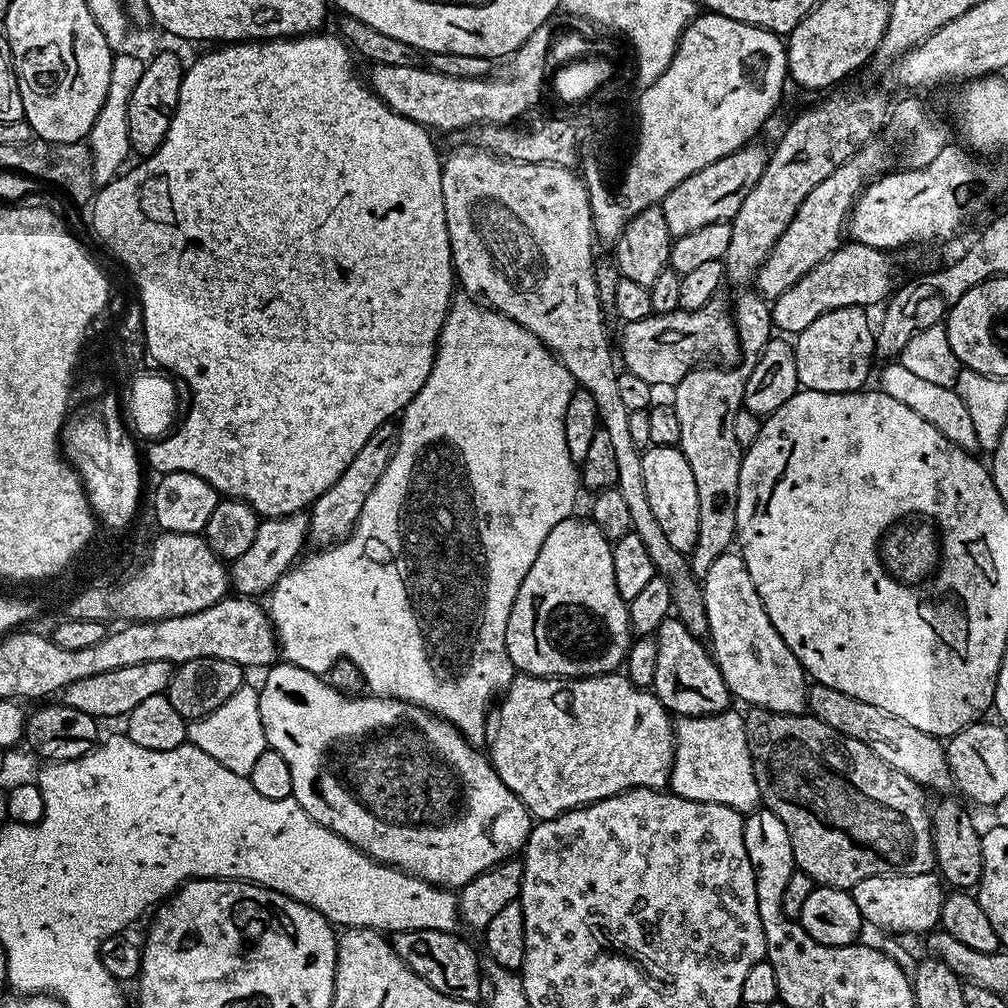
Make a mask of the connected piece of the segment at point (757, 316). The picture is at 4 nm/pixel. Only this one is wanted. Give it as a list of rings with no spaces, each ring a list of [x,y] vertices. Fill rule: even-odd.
[[[749,290],[740,292],[734,300],[734,319],[736,331],[740,334],[740,351],[743,359],[731,366],[701,366],[693,368],[674,386],[676,400],[674,407],[678,414],[678,426],[682,426],[679,450],[690,462],[690,470],[694,473],[694,486],[698,486],[698,542],[690,553],[690,567],[693,576],[703,578],[706,570],[714,566],[714,561],[723,552],[733,547],[736,539],[736,515],[738,514],[738,478],[744,461],[740,443],[734,438],[734,414],[744,402],[744,387],[746,378],[752,373],[753,362],[760,357],[762,350],[773,339],[772,309],[769,301],[759,292]]]

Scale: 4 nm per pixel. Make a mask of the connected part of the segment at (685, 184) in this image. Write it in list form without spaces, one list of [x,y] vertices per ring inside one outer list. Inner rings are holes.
[[[756,142],[749,143],[736,152],[726,154],[726,158],[718,158],[718,162],[710,162],[710,166],[702,166],[698,174],[682,178],[682,182],[666,194],[658,206],[673,238],[694,234],[694,230],[702,230],[702,226],[710,226],[714,222],[731,222],[734,219],[738,206],[746,202],[746,194],[754,190],[758,178],[762,178],[762,170],[766,170],[768,165],[769,149],[759,148],[758,145]]]

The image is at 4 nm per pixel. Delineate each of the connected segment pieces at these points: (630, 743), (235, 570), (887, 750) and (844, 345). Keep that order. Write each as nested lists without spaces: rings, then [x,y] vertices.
[[[619,671],[607,672],[604,676],[577,676],[575,678],[516,674],[513,675],[507,688],[499,697],[498,703],[489,711],[486,730],[484,731],[484,744],[486,745],[486,755],[492,761],[492,768],[498,774],[498,778],[502,778],[502,782],[506,782],[509,790],[527,806],[529,813],[537,821],[541,821],[554,818],[572,808],[582,808],[585,804],[593,804],[602,798],[610,798],[619,792],[625,792],[627,788],[667,789],[676,750],[673,729],[673,717],[668,709],[662,706],[662,702],[655,692],[634,686],[628,681],[627,675],[621,674]]]
[[[302,511],[289,516],[270,516],[261,519],[258,534],[254,534],[254,542],[247,548],[246,554],[231,561],[230,588],[235,595],[245,598],[260,598],[260,595],[263,597],[286,575],[301,555],[299,552],[308,540],[308,517],[309,513]]]
[[[813,683],[809,687],[807,711],[826,722],[826,726],[834,726],[834,730],[850,738],[858,738],[858,742],[870,746],[882,762],[894,766],[894,770],[902,770],[902,774],[918,782],[921,788],[937,788],[940,794],[953,791],[948,750],[941,737],[926,734],[926,730],[918,730],[918,726],[910,726],[910,722],[902,722],[902,718],[894,718],[894,714],[886,714],[886,710],[878,710],[878,706],[870,706],[870,702],[850,698],[850,694],[842,694],[842,690],[834,690],[825,684]]]
[[[839,308],[822,314],[822,318],[810,322],[806,330],[798,333],[794,340],[798,378],[804,388],[819,392],[858,392],[865,387],[868,371],[872,368],[876,351],[874,324],[868,321],[869,313],[863,308]]]

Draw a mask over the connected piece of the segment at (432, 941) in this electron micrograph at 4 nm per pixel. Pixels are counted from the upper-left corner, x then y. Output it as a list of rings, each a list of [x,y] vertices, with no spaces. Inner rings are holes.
[[[410,930],[409,932],[393,932],[390,939],[392,949],[398,954],[422,982],[434,986],[447,996],[456,1000],[475,1000],[480,997],[480,960],[476,952],[456,932],[443,932],[442,930]]]

